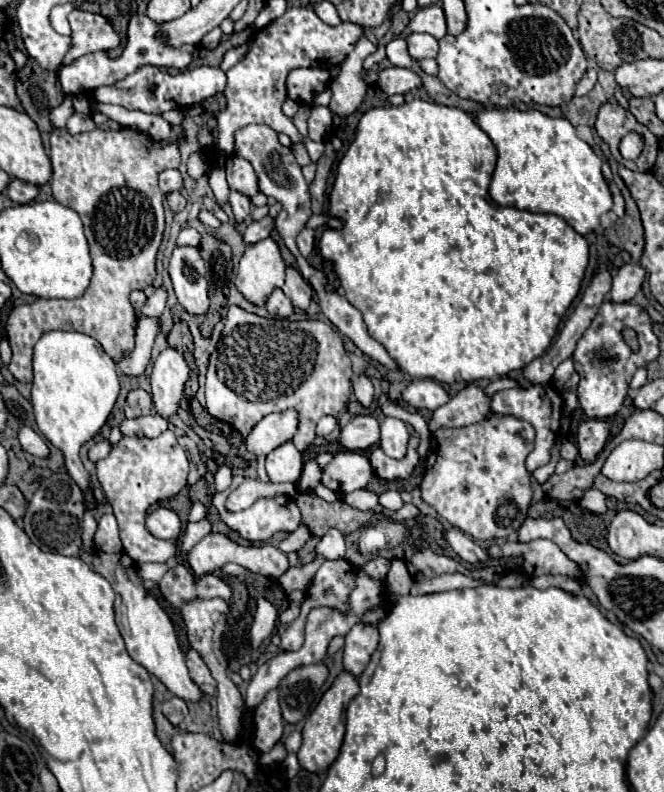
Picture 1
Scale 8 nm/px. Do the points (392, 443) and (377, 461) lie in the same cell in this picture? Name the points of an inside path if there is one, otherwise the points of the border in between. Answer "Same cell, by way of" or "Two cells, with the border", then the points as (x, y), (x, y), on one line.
Two cells, with the border (378, 445), (383, 449), (383, 452), (385, 452), (387, 456), (399, 459), (405, 456), (408, 441), (411, 437)

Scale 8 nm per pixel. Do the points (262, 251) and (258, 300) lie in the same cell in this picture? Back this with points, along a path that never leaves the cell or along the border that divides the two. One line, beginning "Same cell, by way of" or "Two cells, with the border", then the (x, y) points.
Same cell, by way of (264, 276)

